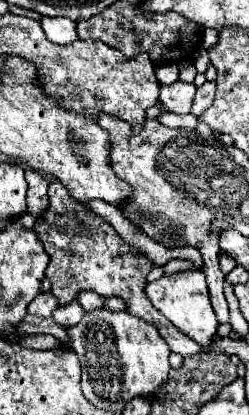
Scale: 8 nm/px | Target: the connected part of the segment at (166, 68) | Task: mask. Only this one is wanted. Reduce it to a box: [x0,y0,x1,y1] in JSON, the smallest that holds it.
[155,63,178,85]

